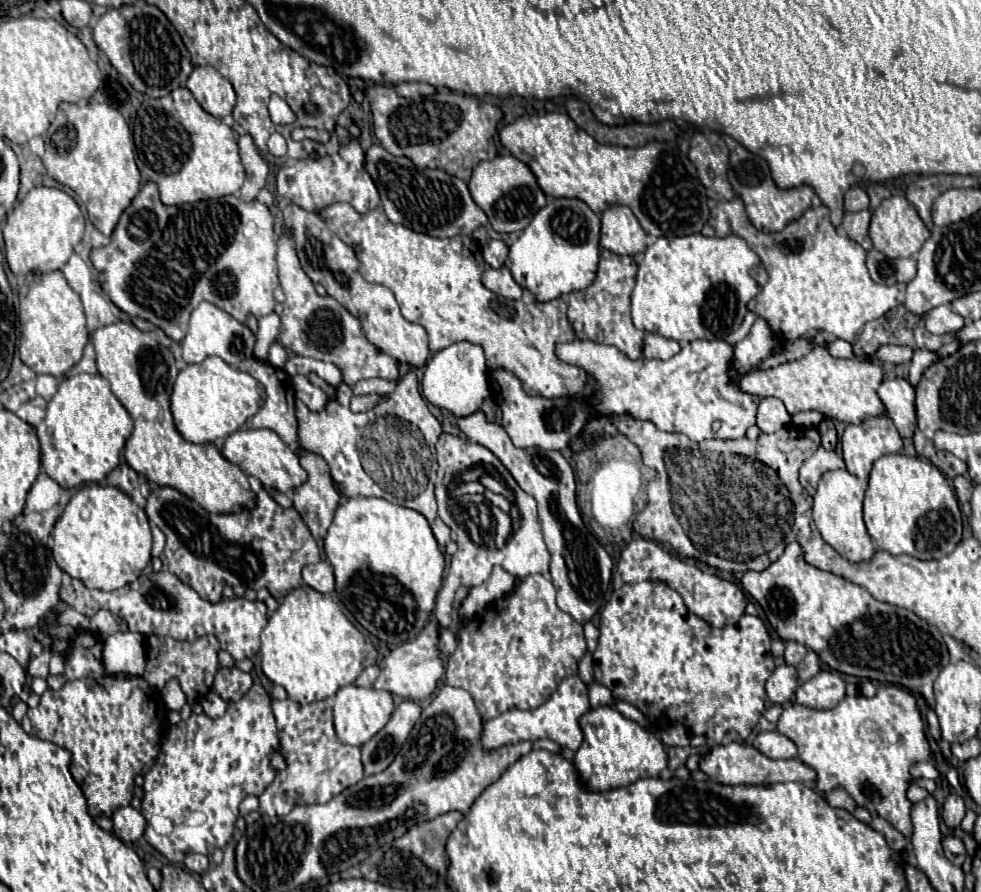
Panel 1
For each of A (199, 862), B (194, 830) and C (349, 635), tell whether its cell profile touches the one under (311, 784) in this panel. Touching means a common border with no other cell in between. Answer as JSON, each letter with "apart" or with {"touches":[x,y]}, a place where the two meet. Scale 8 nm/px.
{"A":"apart","B":{"touches":[275,724]},"C":{"touches":[302,704]}}

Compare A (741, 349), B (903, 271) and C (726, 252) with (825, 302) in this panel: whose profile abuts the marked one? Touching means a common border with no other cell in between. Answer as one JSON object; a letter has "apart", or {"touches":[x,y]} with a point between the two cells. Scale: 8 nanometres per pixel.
{"A":{"touches":[768,326]},"B":{"touches":[870,275]},"C":{"touches":[758,258]}}

